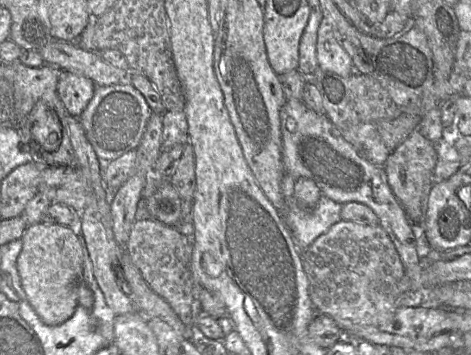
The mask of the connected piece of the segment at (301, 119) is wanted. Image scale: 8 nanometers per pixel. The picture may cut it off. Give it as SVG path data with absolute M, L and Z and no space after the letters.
M287 100L280 110L280 120L285 173L295 180L313 180L322 195L341 205L356 202L369 207L393 241L405 270L417 265L420 256L412 222L394 195L384 167L362 158L326 114L316 113L302 100Z

